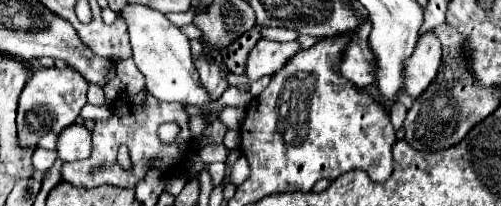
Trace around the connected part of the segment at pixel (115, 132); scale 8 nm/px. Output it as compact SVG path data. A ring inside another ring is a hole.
M141 89L137 95L129 95L129 93L121 93L115 103L111 103L113 107L113 115L105 121L95 121L95 129L93 129L93 153L89 159L83 161L75 161L75 163L65 163L63 165L63 181L75 185L75 187L83 187L83 189L91 189L91 187L101 187L101 185L115 185L115 187L127 187L127 189L135 189L137 183L147 175L147 171L157 169L163 175L167 175L173 165L175 159L179 159L181 155L189 157L195 155L195 147L191 145L189 149L181 149L181 145L185 141L193 141L191 129L189 129L189 115L185 113L185 105L181 103L163 103L157 101L153 95L149 95L145 89ZM167 121L175 121L181 125L181 133L177 139L177 145L163 145L157 137L157 129L161 123ZM119 145L127 145L129 147L129 155L133 161L133 171L123 171L117 163L117 149Z

